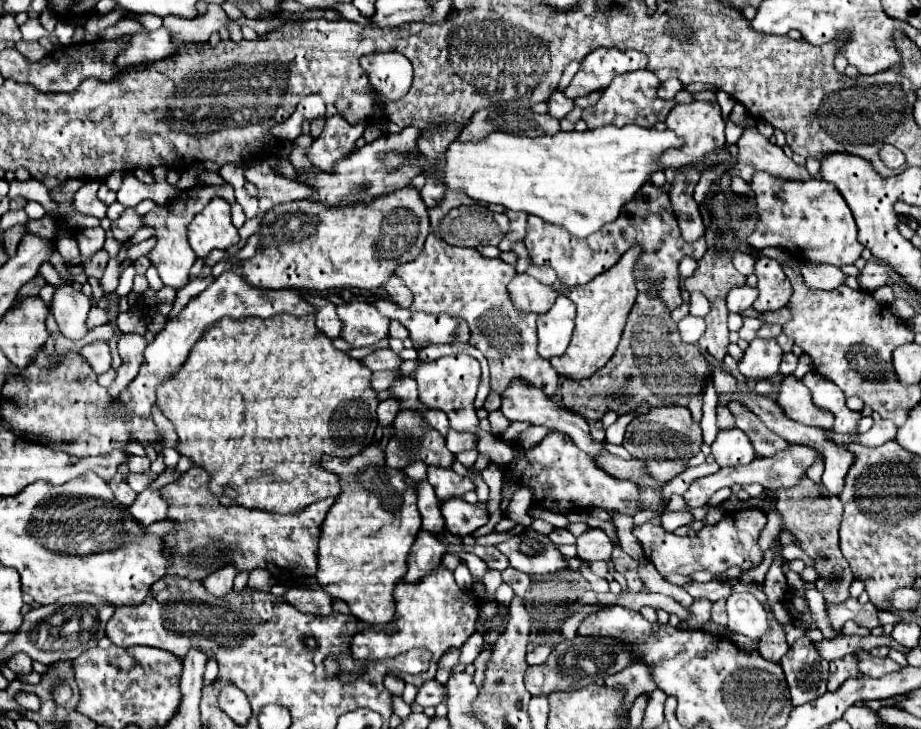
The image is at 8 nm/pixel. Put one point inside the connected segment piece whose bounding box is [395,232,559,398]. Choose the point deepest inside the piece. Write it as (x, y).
(459, 281)

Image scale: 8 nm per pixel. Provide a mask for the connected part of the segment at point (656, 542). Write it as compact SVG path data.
M741 508L725 512L725 518L719 520L713 526L705 526L697 532L697 536L675 536L671 532L665 532L659 518L653 518L641 526L633 528L635 538L641 542L645 558L665 576L669 572L677 572L683 576L689 576L697 570L707 572L725 572L731 566L741 566L743 570L749 570L757 566L763 560L763 554L759 550L757 538L767 524L767 516L759 508Z

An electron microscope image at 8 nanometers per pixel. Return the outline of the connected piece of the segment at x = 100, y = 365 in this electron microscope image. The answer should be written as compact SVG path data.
M93 342L85 348L81 348L79 354L85 358L85 362L91 366L93 374L97 374L97 376L111 368L111 352L109 352L107 342Z

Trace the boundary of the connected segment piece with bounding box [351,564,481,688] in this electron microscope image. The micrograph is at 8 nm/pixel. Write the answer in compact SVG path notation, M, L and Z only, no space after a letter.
M443 564L437 566L427 578L421 578L421 582L405 582L399 580L395 586L395 602L397 602L397 612L395 612L395 632L387 634L387 632L375 632L375 630L365 630L353 636L353 658L373 658L373 660L383 660L383 658L393 658L397 654L403 654L411 648L427 648L433 652L433 660L431 660L431 668L429 672L411 676L411 674L403 674L403 672L393 672L397 674L403 682L409 682L417 688L421 688L421 684L425 680L435 678L435 670L437 670L437 662L439 658L451 650L451 648L461 648L465 644L465 640L477 632L477 622L479 622L479 614L481 614L481 604L477 600L477 596L469 590L461 590L455 580L453 580L453 572L449 568L445 568Z

